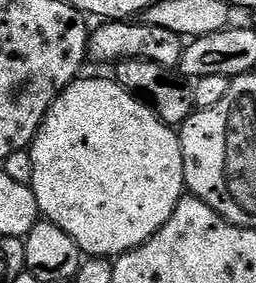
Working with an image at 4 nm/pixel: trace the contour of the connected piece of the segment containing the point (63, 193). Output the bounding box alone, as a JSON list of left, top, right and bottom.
[29,76,185,260]

